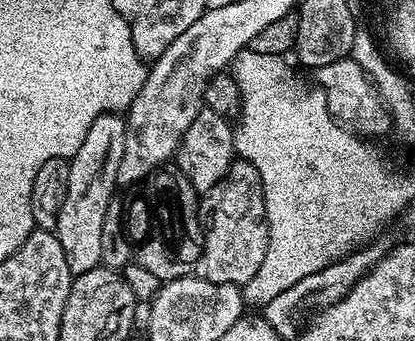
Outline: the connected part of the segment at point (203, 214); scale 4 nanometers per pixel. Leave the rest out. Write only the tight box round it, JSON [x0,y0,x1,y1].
[198,160,267,287]

